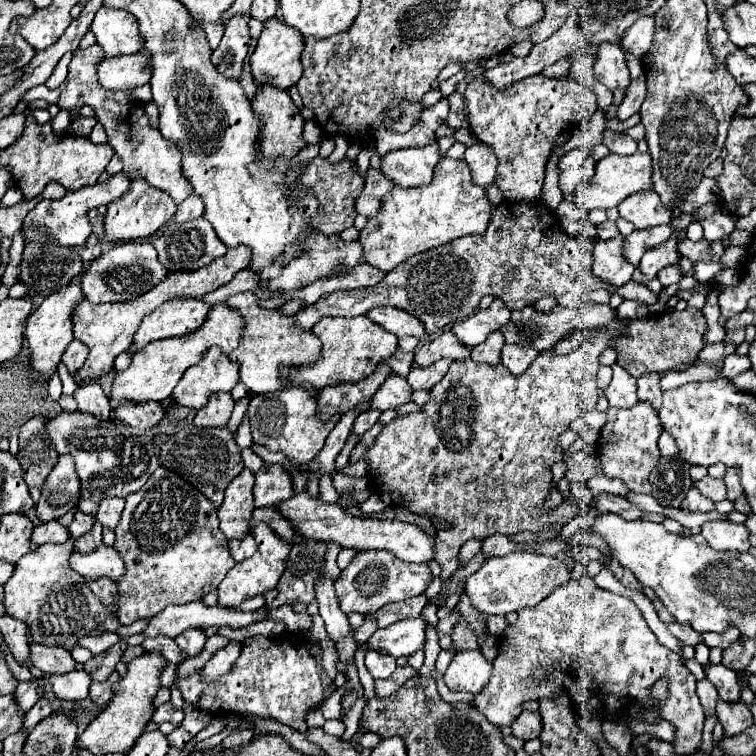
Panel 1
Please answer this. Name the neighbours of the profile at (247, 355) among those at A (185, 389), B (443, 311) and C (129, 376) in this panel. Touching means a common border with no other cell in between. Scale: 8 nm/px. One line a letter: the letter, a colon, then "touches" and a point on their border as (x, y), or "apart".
A: touches (235, 362)
B: touches (300, 326)
C: touches (240, 324)

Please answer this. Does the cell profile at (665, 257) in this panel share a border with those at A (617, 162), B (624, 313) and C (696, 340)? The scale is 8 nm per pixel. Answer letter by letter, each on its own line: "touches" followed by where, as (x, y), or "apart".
A: apart
B: apart
C: apart

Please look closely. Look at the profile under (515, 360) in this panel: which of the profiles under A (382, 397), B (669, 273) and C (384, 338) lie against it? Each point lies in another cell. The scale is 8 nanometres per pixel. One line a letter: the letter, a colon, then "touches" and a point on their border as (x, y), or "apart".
A: apart
B: apart
C: apart

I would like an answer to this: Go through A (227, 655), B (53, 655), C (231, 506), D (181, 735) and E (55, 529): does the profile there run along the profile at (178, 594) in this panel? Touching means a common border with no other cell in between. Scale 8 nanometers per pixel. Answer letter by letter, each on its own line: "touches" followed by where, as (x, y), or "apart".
A: apart
B: apart
C: touches (218, 526)
D: apart
E: apart

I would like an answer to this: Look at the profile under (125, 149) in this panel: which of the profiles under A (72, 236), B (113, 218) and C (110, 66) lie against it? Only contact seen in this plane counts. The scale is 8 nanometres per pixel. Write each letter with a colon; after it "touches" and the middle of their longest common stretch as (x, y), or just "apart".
A: touches (126, 175)
B: touches (156, 188)
C: touches (102, 85)

